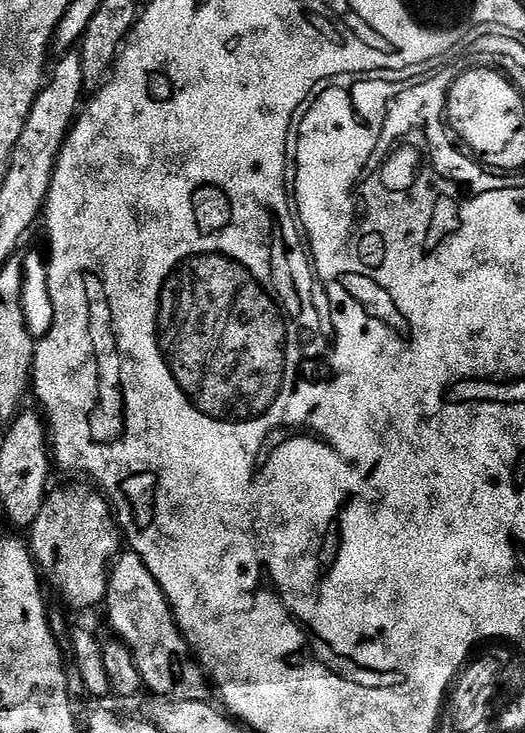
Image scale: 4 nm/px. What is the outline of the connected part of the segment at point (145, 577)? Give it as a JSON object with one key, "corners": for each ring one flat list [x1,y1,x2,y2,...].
{"corners":[[131,550,121,551,116,557,108,574,108,595,106,597,106,609,108,608,108,624,113,628,115,635,128,648,134,660,134,666,138,668,140,683,145,689,153,693,153,697,162,700,203,700,209,699,210,684,196,663,180,628,176,625,176,615,168,604,166,594,160,589,160,583,146,570,142,558,137,552]]}

